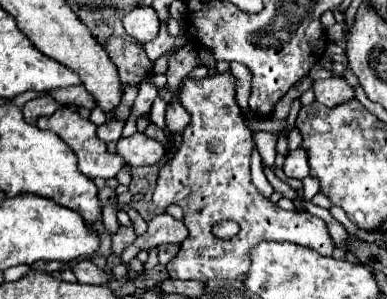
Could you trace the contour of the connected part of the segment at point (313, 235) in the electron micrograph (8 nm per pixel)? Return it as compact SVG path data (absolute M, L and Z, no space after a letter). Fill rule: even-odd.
M228 70L206 78L188 78L182 82L178 100L190 112L192 120L182 134L180 150L160 170L154 192L156 206L182 206L184 224L190 230L188 238L180 244L180 252L166 266L170 278L200 282L214 278L238 280L248 272L248 252L262 240L288 240L308 246L322 256L332 256L336 246L324 220L308 212L286 212L264 198L252 184L250 156L254 138L236 102L236 76ZM224 220L240 226L240 238L222 240L212 234L212 228Z

